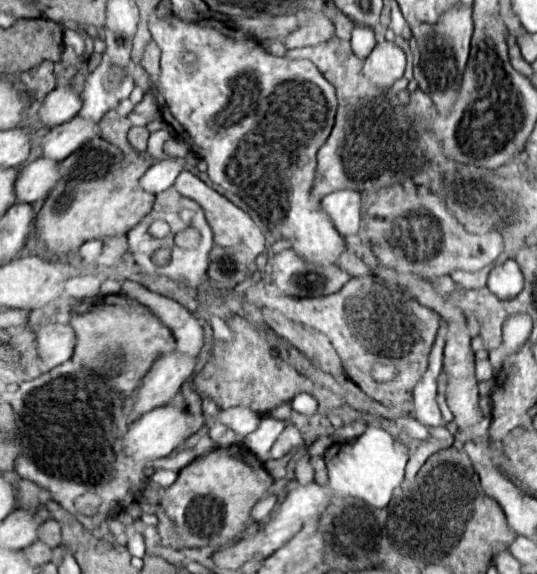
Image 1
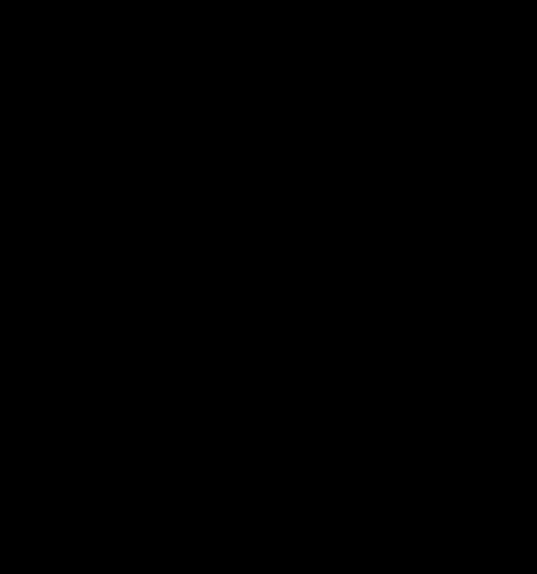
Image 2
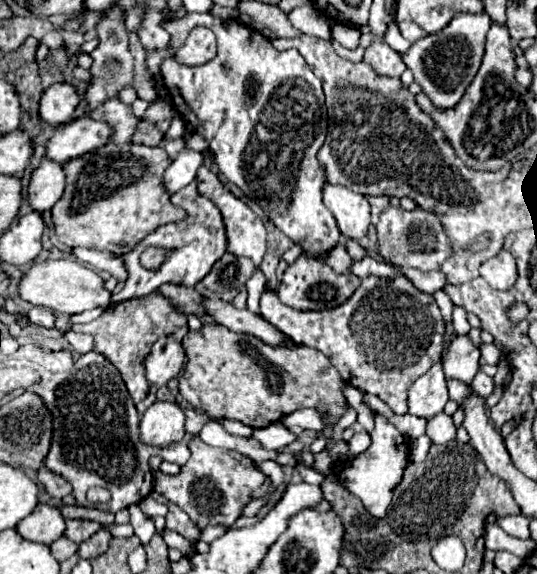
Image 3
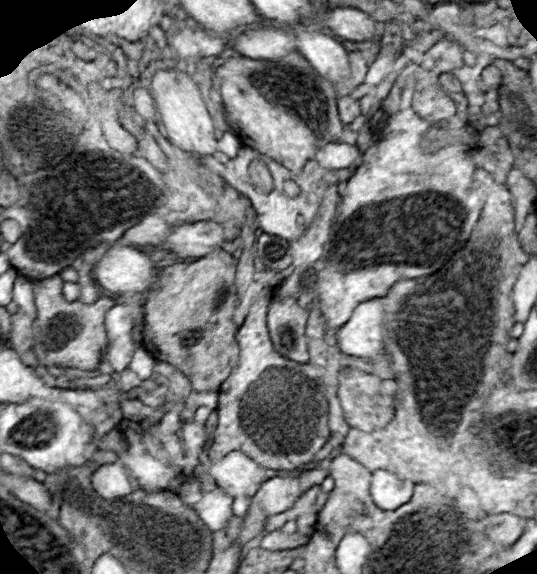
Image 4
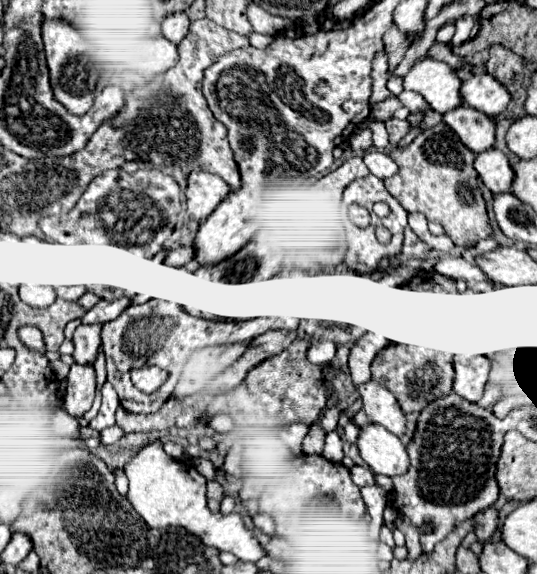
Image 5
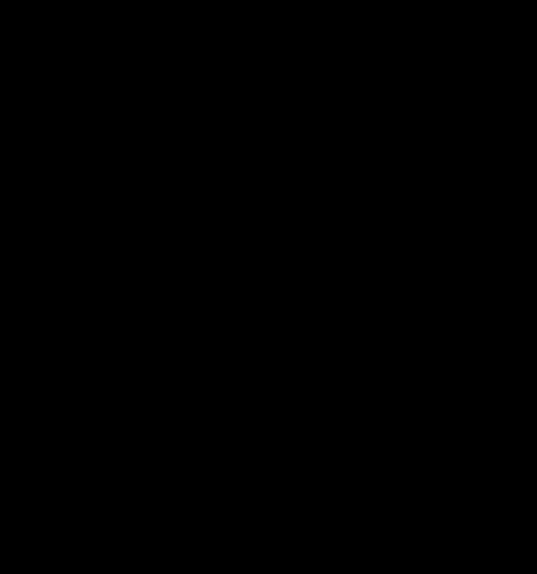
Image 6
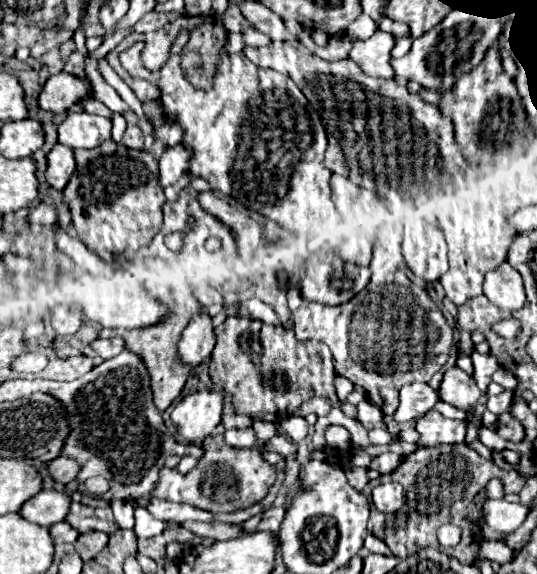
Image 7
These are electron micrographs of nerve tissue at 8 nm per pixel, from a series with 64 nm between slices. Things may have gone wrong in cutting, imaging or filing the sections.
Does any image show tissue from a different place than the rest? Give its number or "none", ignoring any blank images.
none

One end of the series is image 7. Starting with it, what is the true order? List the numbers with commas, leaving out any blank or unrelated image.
7, 4, 3, 1, 5

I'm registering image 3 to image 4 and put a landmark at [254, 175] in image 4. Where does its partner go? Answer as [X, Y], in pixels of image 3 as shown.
[150, 264]

